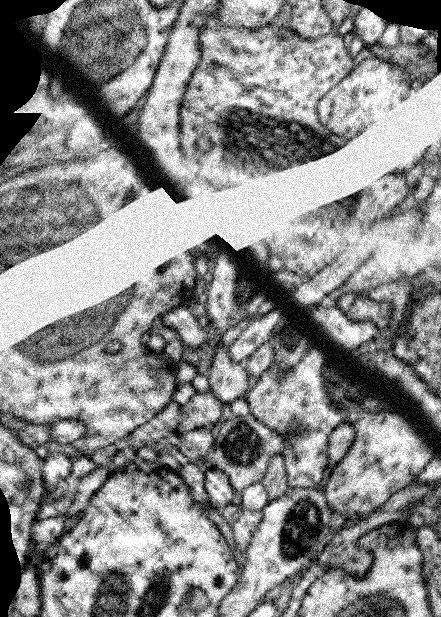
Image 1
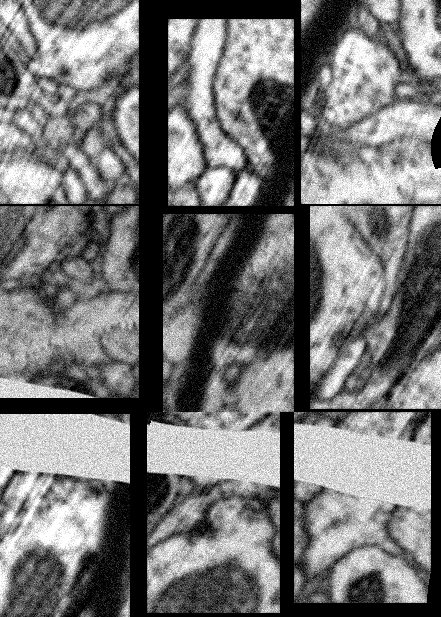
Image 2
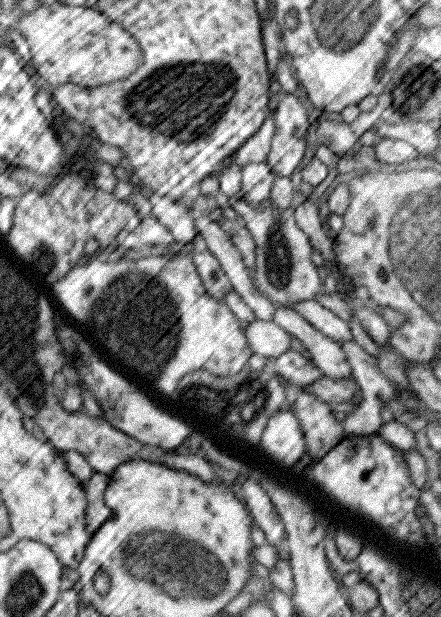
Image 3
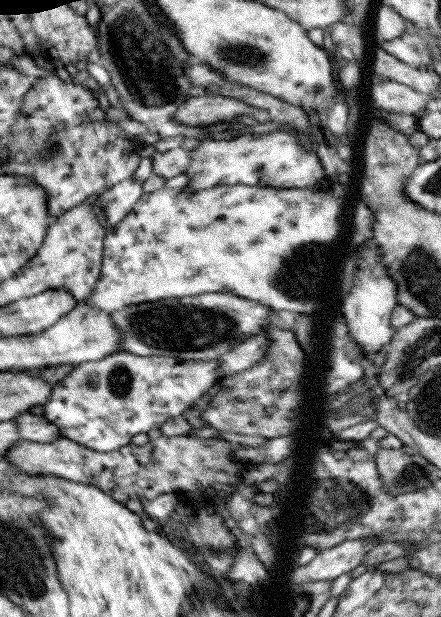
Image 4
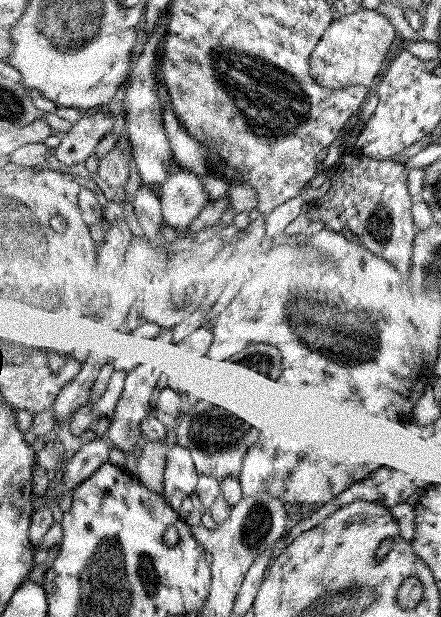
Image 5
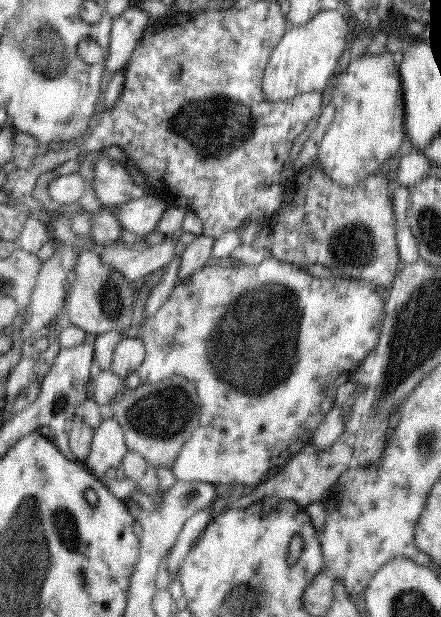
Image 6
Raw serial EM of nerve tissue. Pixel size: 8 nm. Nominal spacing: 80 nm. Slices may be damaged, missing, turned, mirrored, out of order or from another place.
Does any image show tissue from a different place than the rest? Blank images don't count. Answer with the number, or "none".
4

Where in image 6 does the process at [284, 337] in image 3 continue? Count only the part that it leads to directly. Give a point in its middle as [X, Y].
[125, 359]

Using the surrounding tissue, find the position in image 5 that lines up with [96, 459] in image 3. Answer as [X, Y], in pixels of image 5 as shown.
[403, 490]

